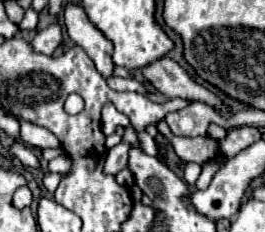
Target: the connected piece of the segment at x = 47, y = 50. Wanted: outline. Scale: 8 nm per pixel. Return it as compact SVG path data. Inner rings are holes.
M53 23L47 29L37 31L37 35L33 37L31 45L33 45L33 49L37 49L37 53L53 55L53 51L61 45L61 41L63 41L63 25Z

